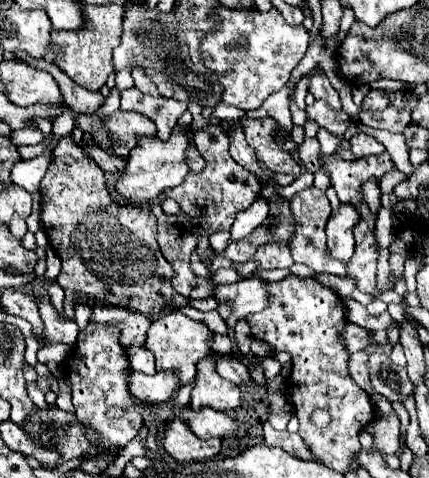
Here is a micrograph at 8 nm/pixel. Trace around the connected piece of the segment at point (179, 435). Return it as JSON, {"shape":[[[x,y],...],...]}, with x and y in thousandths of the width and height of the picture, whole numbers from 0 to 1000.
{"shape":[[[408,874],[394,887],[375,929],[417,967],[487,962],[515,946],[515,921],[510,916],[464,921],[459,912],[450,912],[450,904],[436,895],[436,887],[422,883],[417,874]]]}

